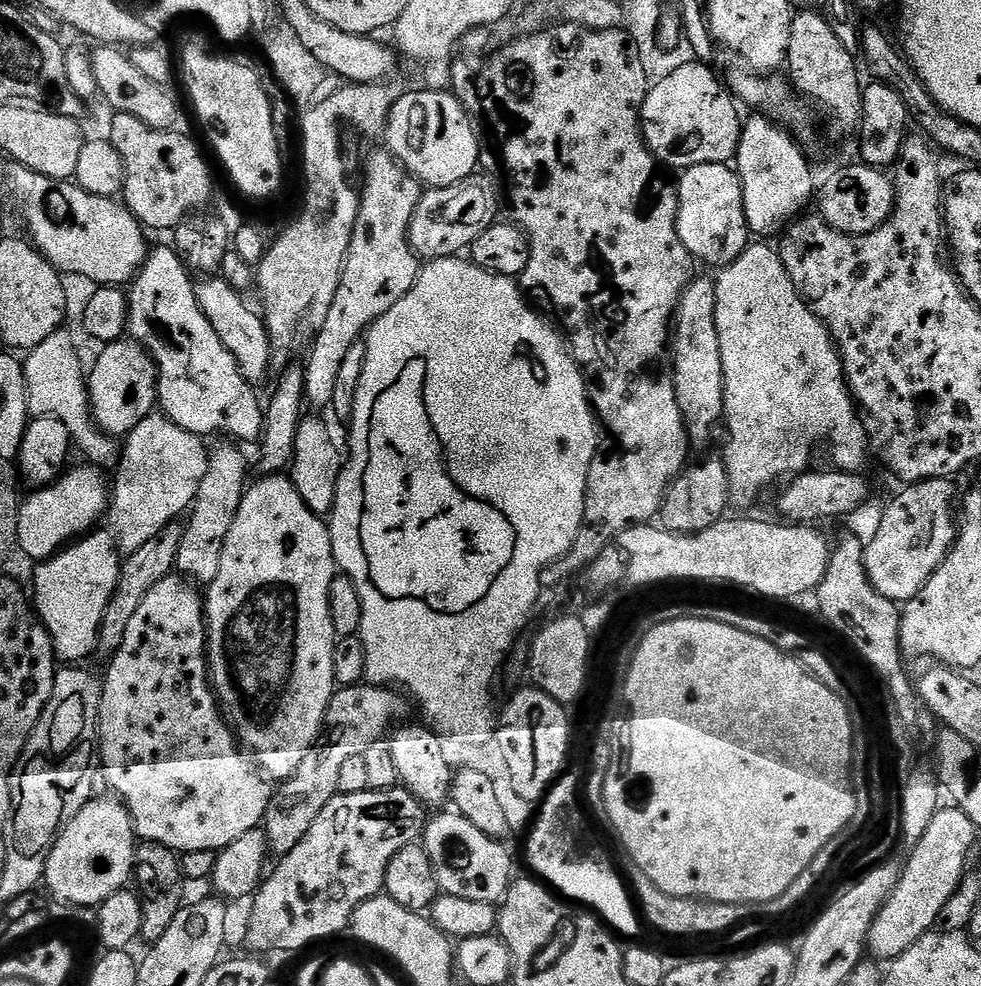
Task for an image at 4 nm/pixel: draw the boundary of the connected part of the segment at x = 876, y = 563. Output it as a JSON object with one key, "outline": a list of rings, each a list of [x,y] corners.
{"outline":[[[947,479],[922,480],[918,484],[907,485],[888,504],[876,533],[864,544],[864,565],[868,580],[888,600],[893,602],[907,602],[922,590],[922,586],[938,570],[938,566],[948,557],[952,543],[956,540],[958,520],[954,515],[954,500],[952,504],[952,488]]]}

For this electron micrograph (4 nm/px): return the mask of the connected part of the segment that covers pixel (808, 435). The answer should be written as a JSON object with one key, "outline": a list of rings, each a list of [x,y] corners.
{"outline":[[[749,243],[748,247],[734,263],[726,268],[719,269],[715,277],[716,286],[716,330],[720,339],[722,350],[722,374],[724,375],[724,416],[726,424],[728,420],[728,449],[722,453],[724,469],[728,471],[728,490],[733,501],[752,500],[763,488],[771,486],[775,480],[783,481],[792,478],[801,470],[807,469],[812,460],[812,451],[827,438],[831,432],[836,432],[836,444],[840,449],[836,452],[837,465],[842,466],[845,472],[859,473],[864,464],[864,448],[866,452],[866,429],[862,417],[853,401],[852,393],[848,390],[848,384],[844,381],[844,364],[840,360],[840,353],[836,350],[836,343],[828,332],[828,328],[817,318],[808,303],[800,297],[800,292],[790,282],[790,274],[786,274],[784,263],[779,251],[775,247],[767,248],[767,243]]]}

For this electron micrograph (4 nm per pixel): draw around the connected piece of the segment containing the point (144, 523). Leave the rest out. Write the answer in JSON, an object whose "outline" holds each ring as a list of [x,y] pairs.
{"outline":[[[163,414],[147,416],[128,433],[120,462],[114,468],[116,488],[114,484],[114,495],[106,513],[110,522],[108,530],[121,553],[138,550],[191,509],[208,465],[210,452],[207,447],[204,449],[204,444],[201,437],[182,430],[182,426]]]}

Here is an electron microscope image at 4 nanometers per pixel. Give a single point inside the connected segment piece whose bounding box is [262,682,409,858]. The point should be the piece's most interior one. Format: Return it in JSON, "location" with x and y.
{"location":[358,717]}

